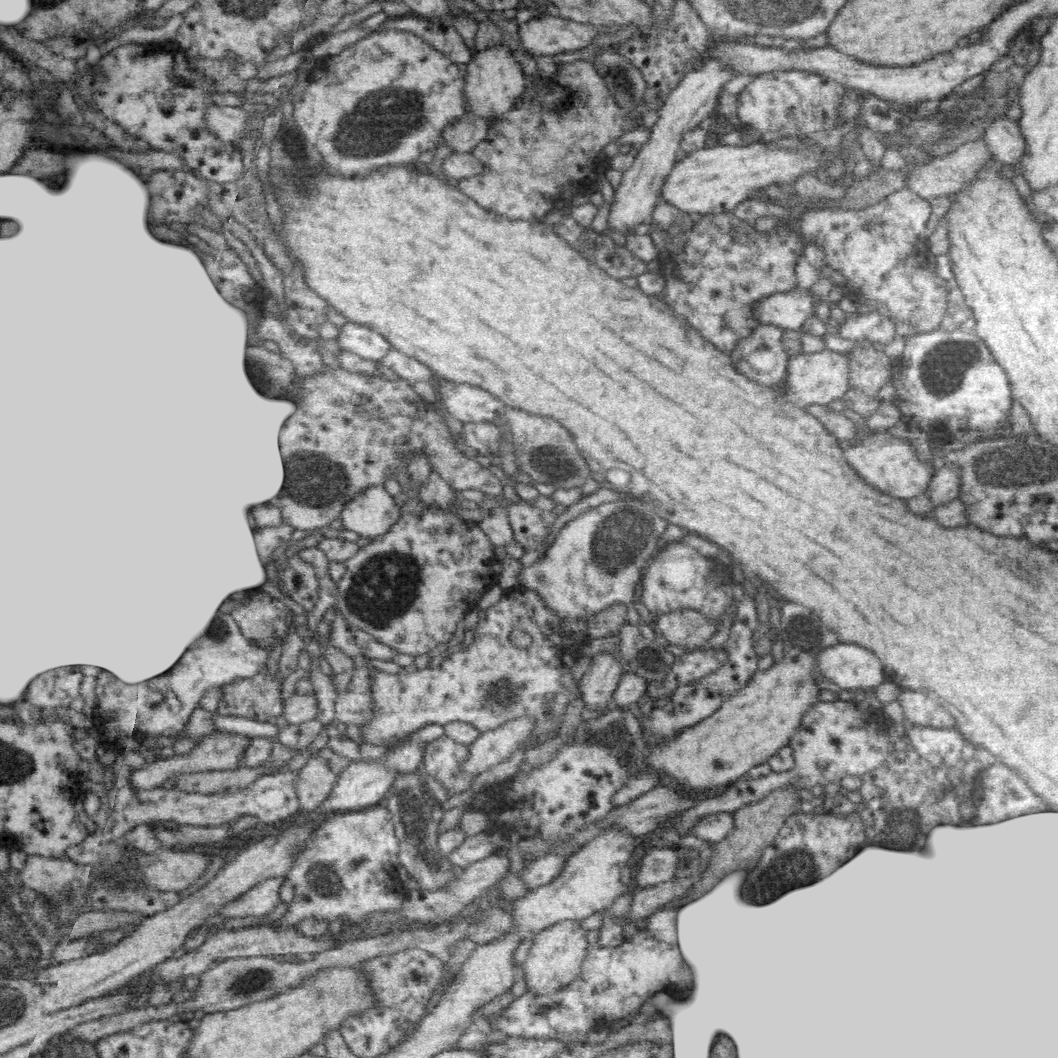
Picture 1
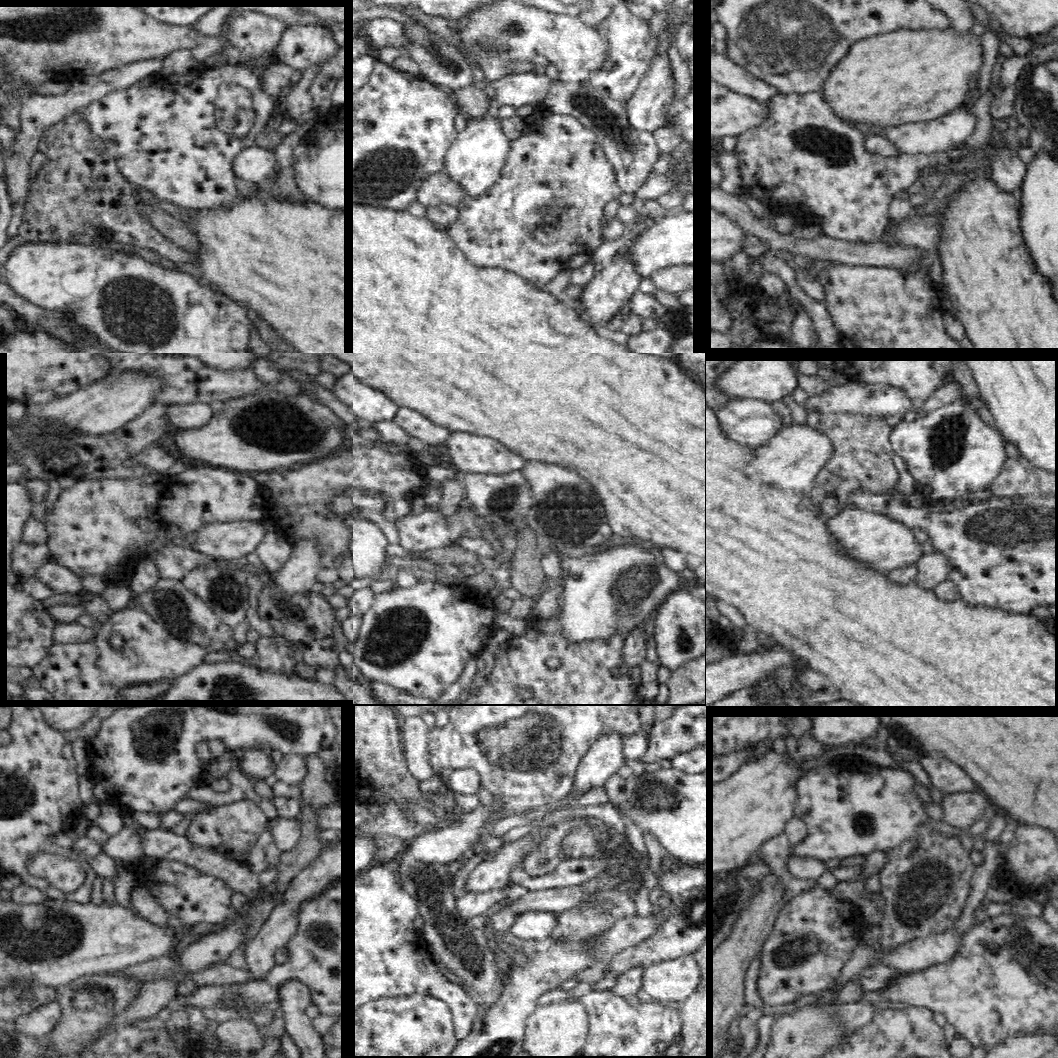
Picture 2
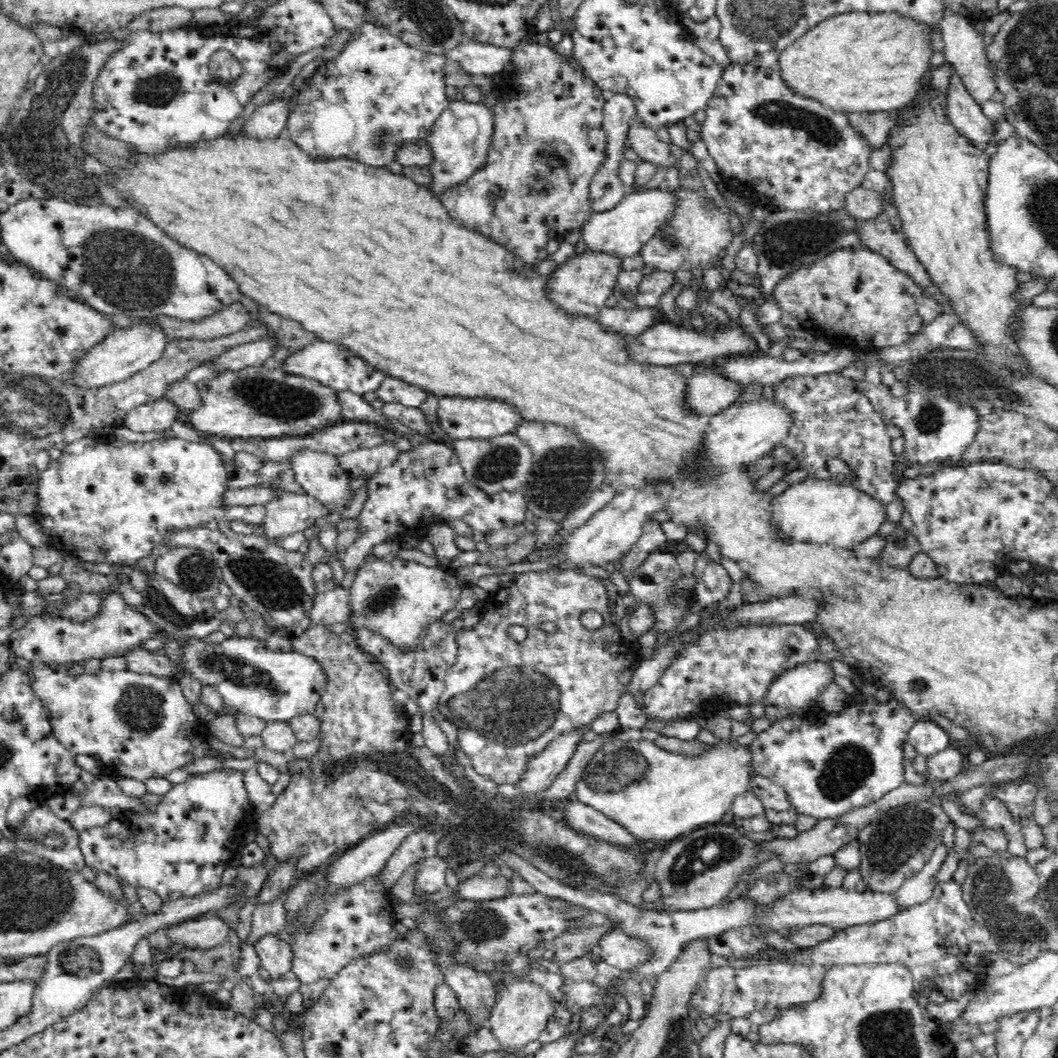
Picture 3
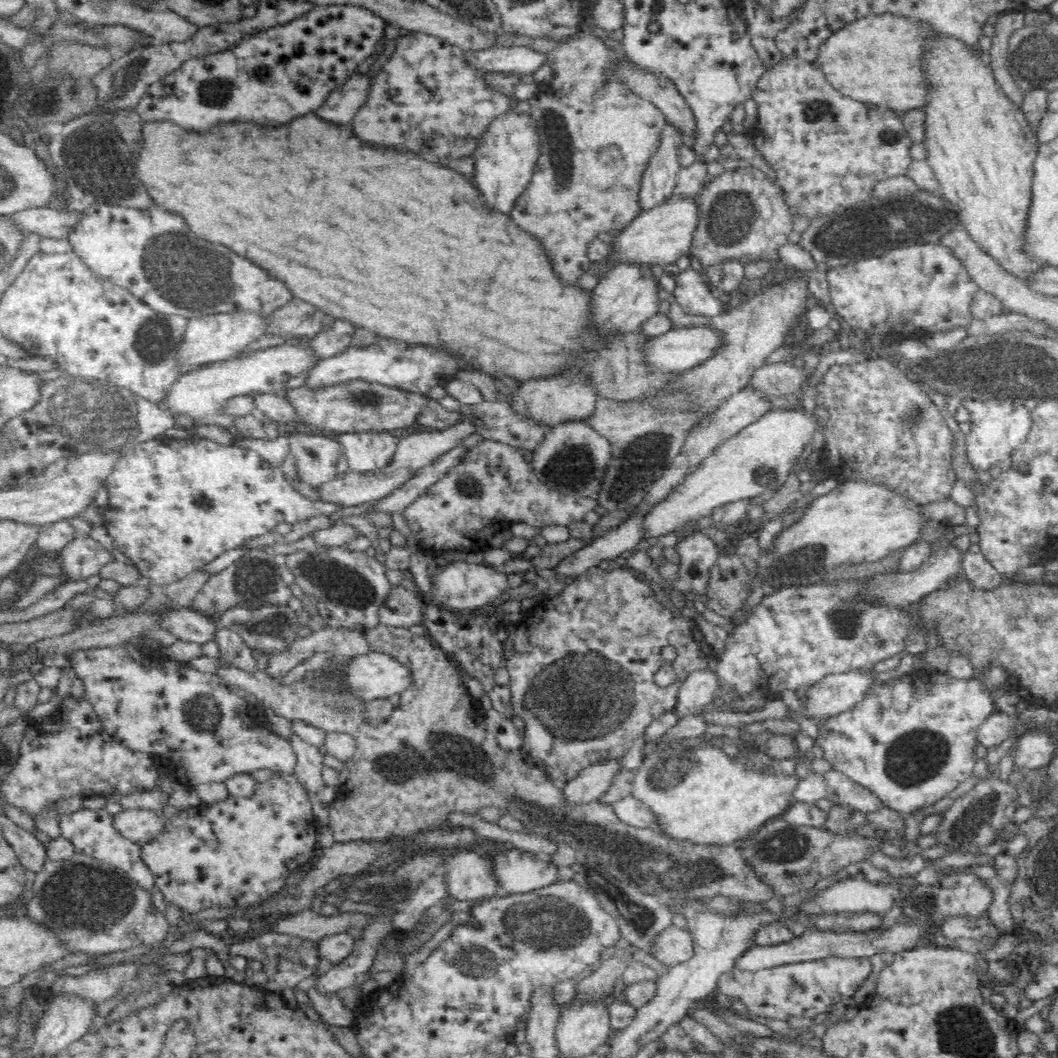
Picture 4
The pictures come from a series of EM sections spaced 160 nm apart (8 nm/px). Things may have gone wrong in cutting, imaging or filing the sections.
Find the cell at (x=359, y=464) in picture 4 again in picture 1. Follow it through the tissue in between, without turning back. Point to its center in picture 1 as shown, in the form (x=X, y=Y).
(x=374, y=514)

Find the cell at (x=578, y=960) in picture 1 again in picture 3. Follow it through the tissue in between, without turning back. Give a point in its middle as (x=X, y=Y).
(x=522, y=1012)

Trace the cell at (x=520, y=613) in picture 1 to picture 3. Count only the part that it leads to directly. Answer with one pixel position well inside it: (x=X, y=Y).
(x=509, y=700)

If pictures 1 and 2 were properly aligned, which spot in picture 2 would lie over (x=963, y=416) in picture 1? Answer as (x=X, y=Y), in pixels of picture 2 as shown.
(x=970, y=479)

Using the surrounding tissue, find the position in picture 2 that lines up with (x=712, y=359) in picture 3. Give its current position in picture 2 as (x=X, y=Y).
(x=727, y=399)

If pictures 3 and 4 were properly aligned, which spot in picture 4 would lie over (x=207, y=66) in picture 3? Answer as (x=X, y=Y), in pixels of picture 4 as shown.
(x=264, y=67)

